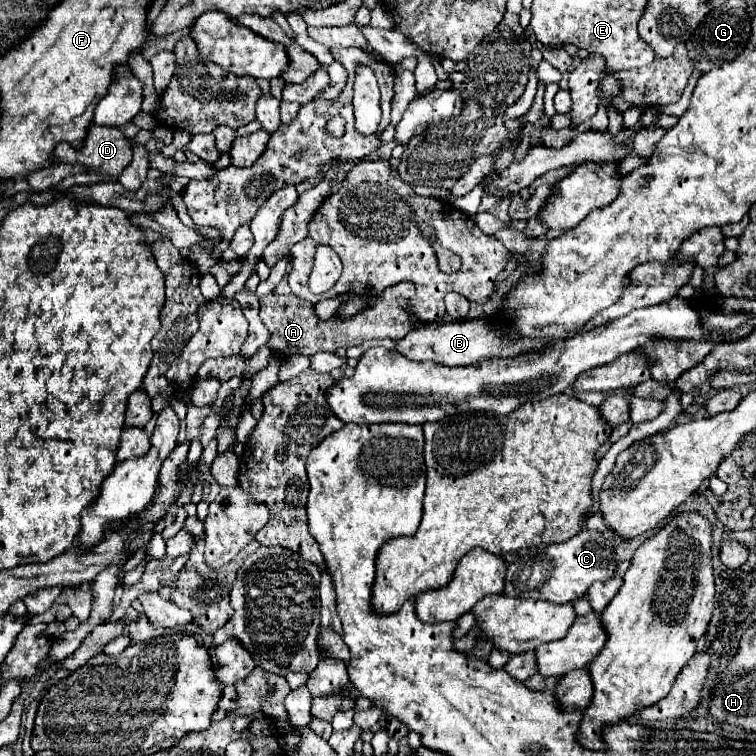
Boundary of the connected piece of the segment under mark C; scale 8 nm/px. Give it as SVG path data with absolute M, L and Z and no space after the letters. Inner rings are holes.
M582 529L572 539L550 545L544 555L538 553L534 559L518 559L516 563L510 563L504 577L504 593L510 597L544 599L558 605L572 603L582 597L594 581L614 577L616 565L614 545L600 531Z

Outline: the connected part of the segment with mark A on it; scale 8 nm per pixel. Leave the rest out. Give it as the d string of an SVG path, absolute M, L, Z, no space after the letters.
M402 281L402 283L386 289L384 295L376 301L374 307L368 307L366 311L354 315L352 319L334 317L334 319L328 319L328 321L318 319L316 313L314 313L314 307L300 303L300 299L294 297L294 295L278 297L276 293L268 293L264 299L260 299L260 319L264 319L264 325L272 333L270 341L264 347L260 347L250 361L244 361L238 355L228 357L228 359L208 359L200 367L198 377L200 379L228 381L230 377L240 375L240 373L260 371L262 367L266 367L272 351L282 355L282 357L290 357L290 355L296 355L296 353L310 357L310 355L320 353L320 351L336 351L340 347L346 349L346 347L352 347L352 345L362 345L364 341L374 339L374 337L378 337L378 339L402 339L404 335L410 333L412 323L410 323L408 313L398 305L398 297L412 295L412 293L414 293L414 283Z

